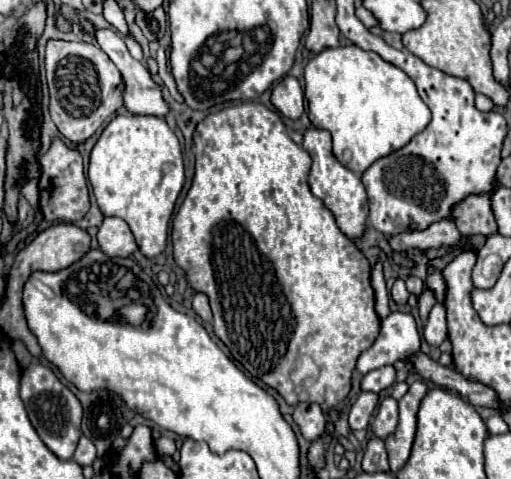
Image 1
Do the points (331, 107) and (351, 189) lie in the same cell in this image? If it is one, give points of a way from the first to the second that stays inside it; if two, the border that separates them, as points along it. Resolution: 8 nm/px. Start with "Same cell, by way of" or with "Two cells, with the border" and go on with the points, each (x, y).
Two cells, with the border (312, 126), (316, 129), (325, 129), (330, 133), (334, 157), (344, 167), (361, 176)

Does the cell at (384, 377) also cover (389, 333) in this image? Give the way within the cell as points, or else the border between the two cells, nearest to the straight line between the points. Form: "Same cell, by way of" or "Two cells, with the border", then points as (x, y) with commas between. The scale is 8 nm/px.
Two cells, with the border (364, 376), (366, 375), (366, 373), (369, 373), (374, 369), (379, 369), (380, 367), (385, 367), (386, 365), (393, 365)

